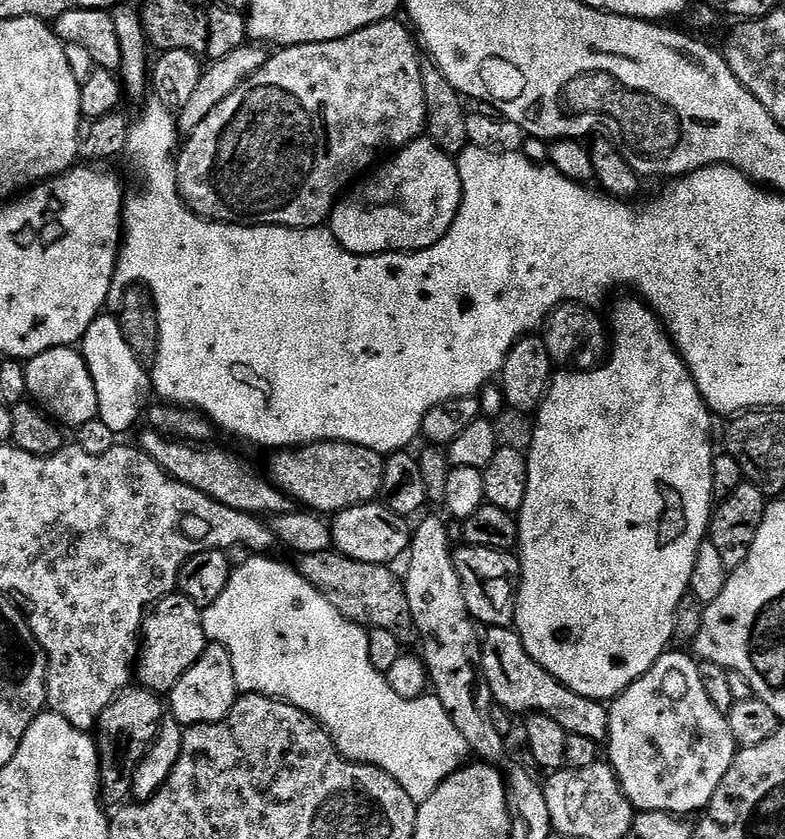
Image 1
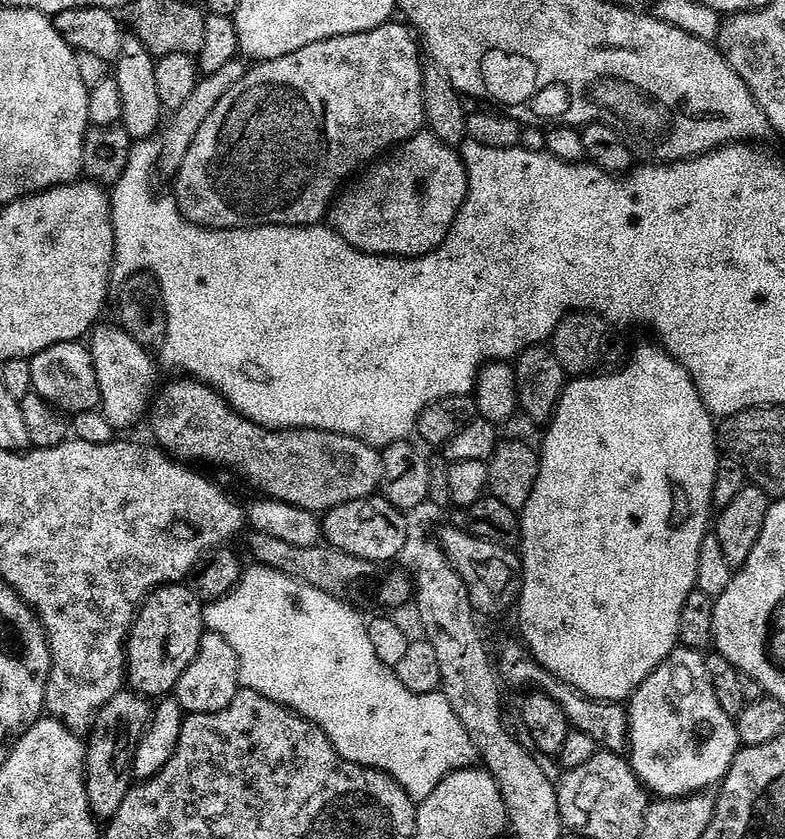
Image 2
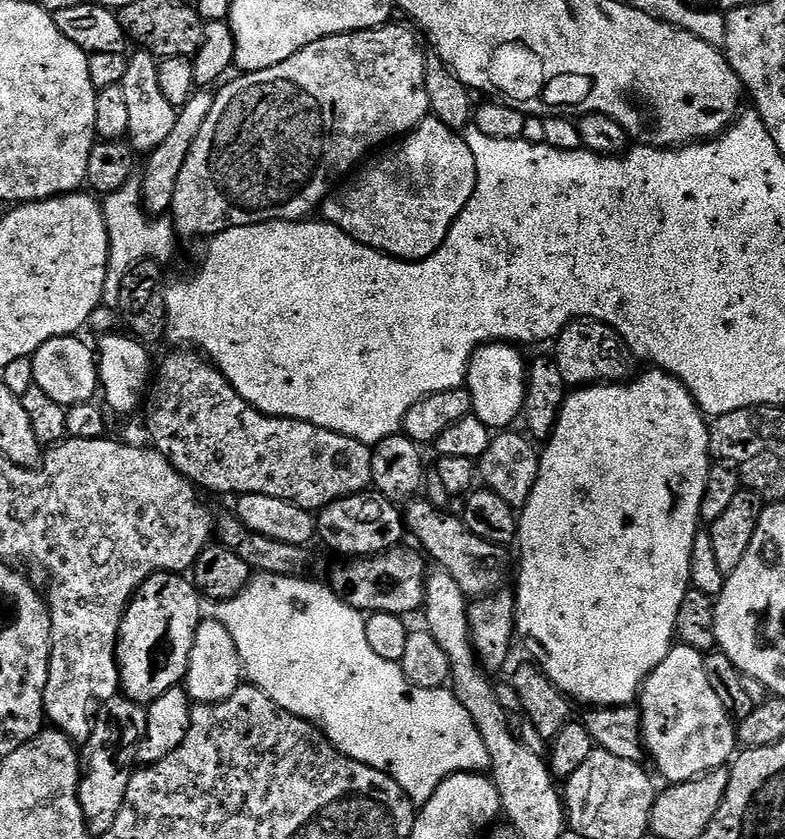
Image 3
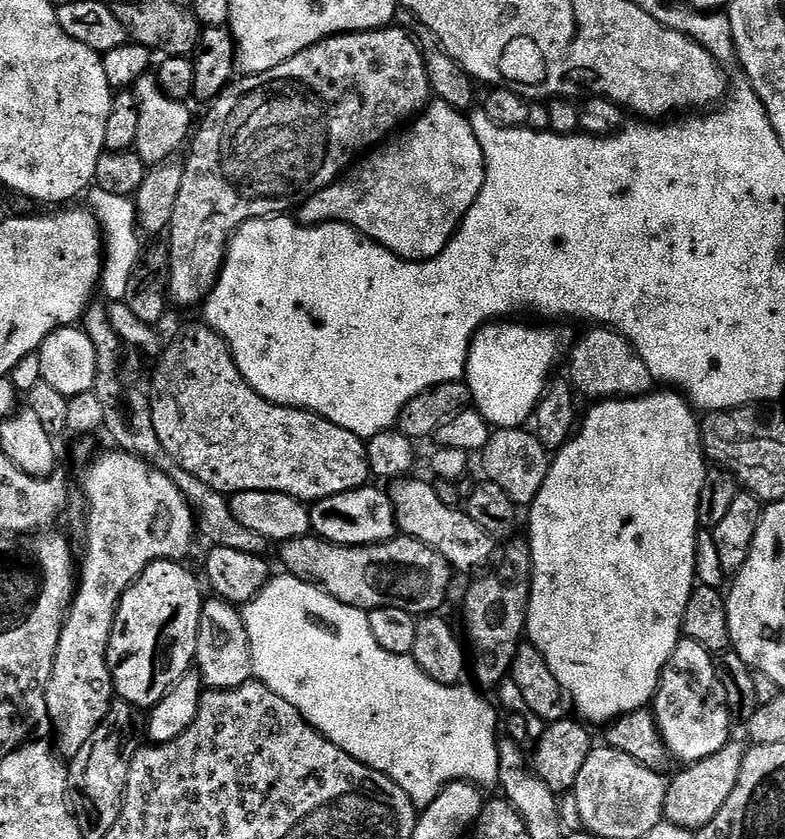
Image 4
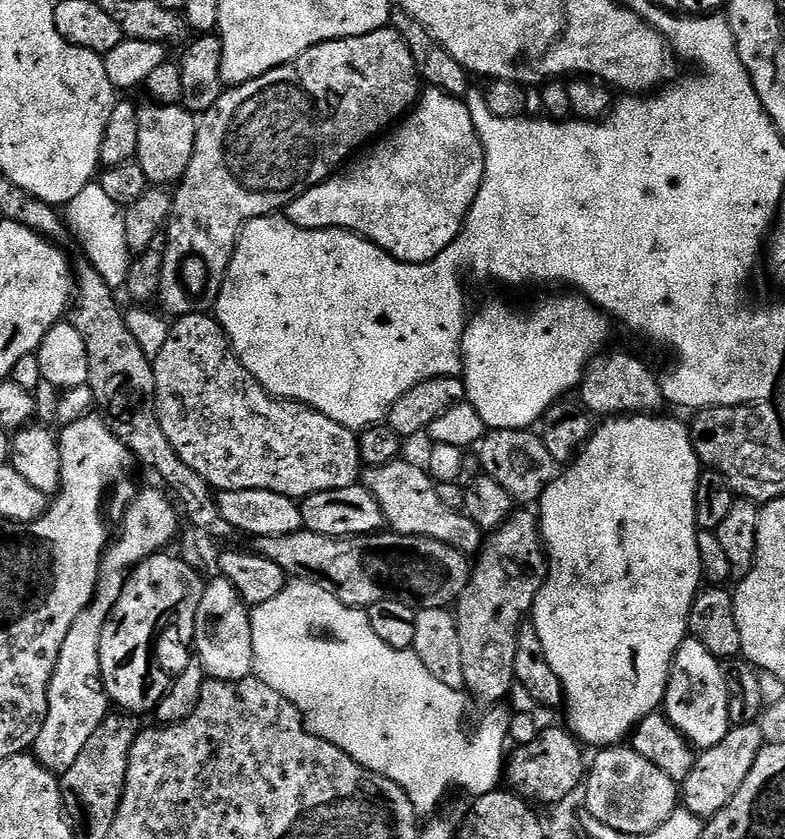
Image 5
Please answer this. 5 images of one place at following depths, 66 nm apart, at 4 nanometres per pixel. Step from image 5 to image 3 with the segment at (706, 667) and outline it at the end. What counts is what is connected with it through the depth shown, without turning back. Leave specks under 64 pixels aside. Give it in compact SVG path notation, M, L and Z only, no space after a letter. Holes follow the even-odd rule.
M677 643L662 658L662 662L645 680L638 697L640 709L640 734L646 745L646 752L656 763L655 771L665 776L668 784L681 784L699 776L705 776L716 768L723 768L733 759L738 748L737 725L722 704L720 688L714 683L704 665L705 653L690 646Z

